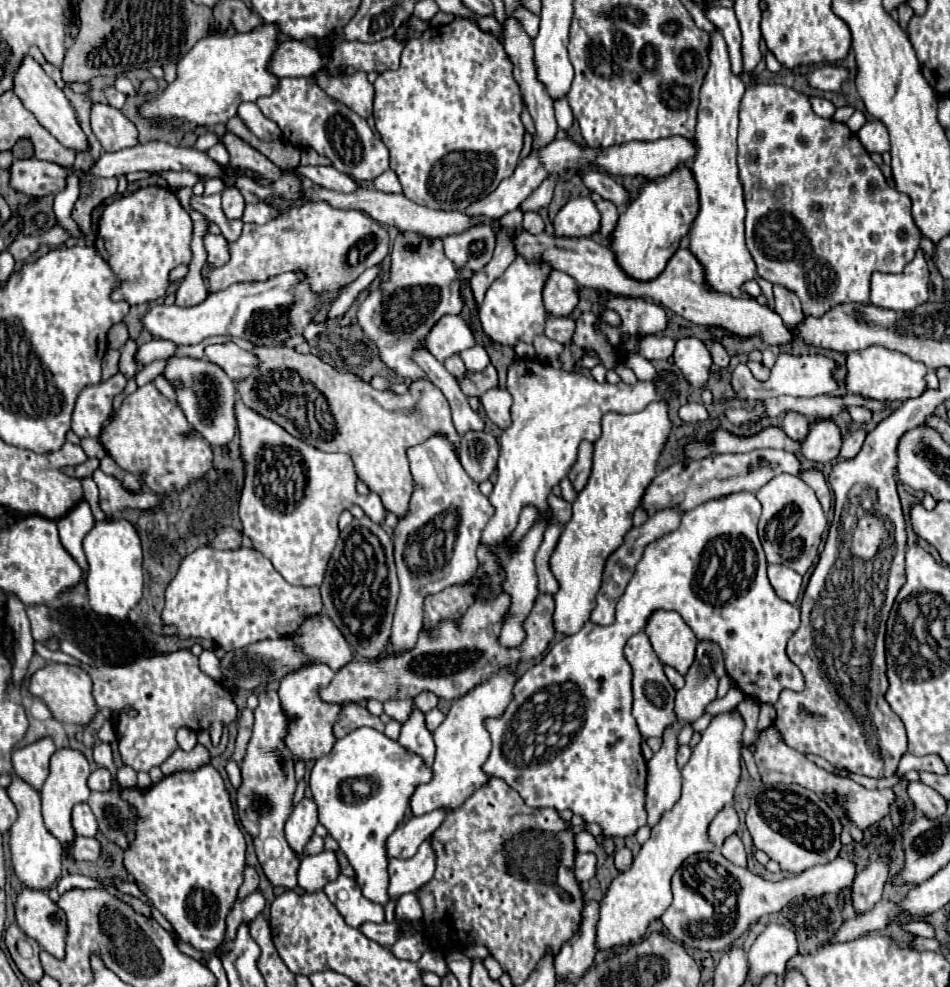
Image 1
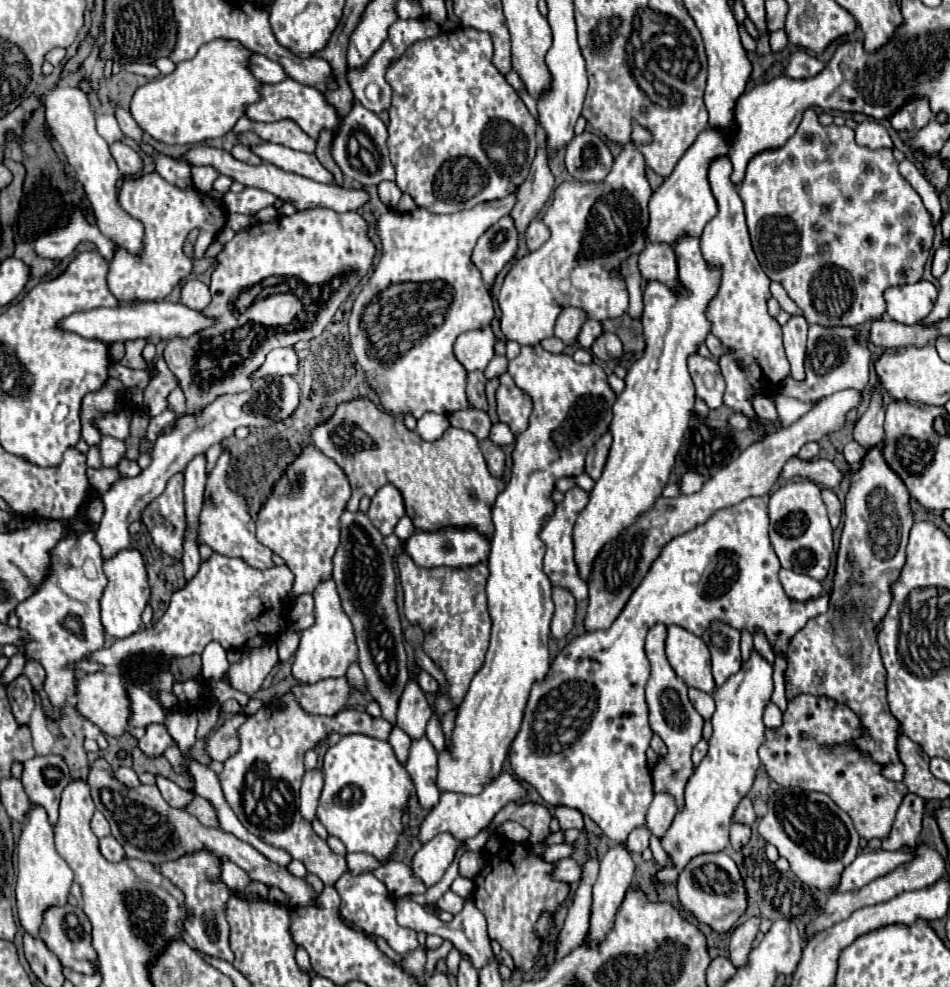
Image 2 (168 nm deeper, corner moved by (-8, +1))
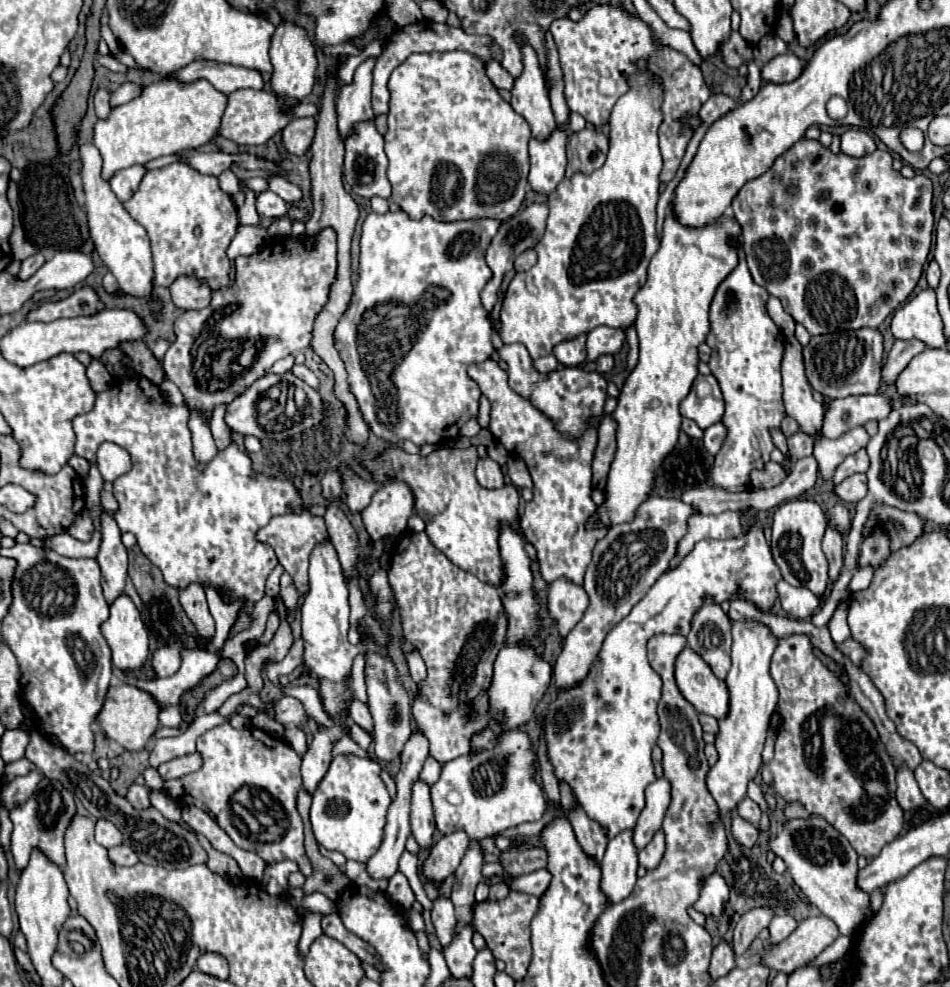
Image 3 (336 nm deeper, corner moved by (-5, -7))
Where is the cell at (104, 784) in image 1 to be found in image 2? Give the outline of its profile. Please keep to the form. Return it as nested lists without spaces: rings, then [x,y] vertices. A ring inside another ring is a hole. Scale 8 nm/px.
[[[122,766],[122,768],[118,768],[118,770],[114,772],[114,776],[116,776],[118,782],[122,782],[122,784],[126,784],[126,786],[140,786],[140,780],[138,780],[138,776],[136,776],[136,772],[134,772],[132,768]]]

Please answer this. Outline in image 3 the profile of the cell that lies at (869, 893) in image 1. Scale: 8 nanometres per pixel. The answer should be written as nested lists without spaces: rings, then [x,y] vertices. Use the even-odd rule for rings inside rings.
[[[907,768],[897,770],[897,802],[903,812],[915,810],[925,804],[925,796],[921,794],[917,780],[913,778],[913,772]]]

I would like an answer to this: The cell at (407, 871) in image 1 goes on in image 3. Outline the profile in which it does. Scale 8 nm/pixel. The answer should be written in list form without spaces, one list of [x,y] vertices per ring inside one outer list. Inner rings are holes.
[[[461,830],[459,832],[453,832],[449,836],[443,836],[429,850],[429,854],[427,854],[427,858],[425,858],[423,866],[421,866],[423,876],[431,884],[443,882],[447,876],[451,876],[457,870],[463,854],[467,850],[467,846],[469,846],[469,838]]]

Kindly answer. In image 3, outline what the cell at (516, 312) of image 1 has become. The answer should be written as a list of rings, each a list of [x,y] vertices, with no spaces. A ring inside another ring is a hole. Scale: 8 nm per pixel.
[[[647,72],[631,76],[629,84],[631,90],[617,100],[611,112],[609,154],[605,164],[589,176],[573,174],[561,180],[557,190],[549,194],[547,228],[535,246],[539,260],[531,270],[517,272],[505,292],[501,306],[501,340],[505,344],[527,346],[533,358],[551,354],[555,344],[575,338],[581,332],[587,334],[597,326],[627,328],[637,318],[633,298],[645,284],[647,266],[659,246],[655,206],[659,198],[659,172],[663,166],[657,138],[657,128],[661,124],[661,84]]]

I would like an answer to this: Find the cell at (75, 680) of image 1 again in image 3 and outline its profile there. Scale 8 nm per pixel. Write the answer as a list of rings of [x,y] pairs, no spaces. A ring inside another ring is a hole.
[[[117,684],[117,686],[109,686],[109,694],[105,694],[101,714],[97,714],[97,724],[103,728],[105,736],[121,744],[125,750],[137,752],[137,750],[143,750],[145,744],[155,734],[155,728],[159,724],[157,712],[159,712],[159,706],[147,692],[129,684]]]

